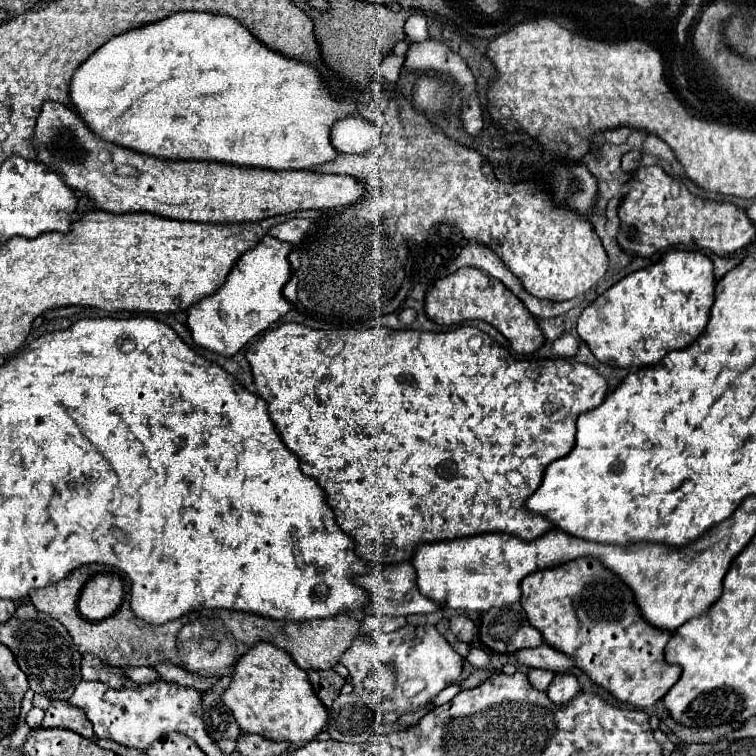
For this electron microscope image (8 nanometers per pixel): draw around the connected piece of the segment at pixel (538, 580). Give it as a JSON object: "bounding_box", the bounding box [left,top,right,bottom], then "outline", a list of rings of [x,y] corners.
{"bounding_box":[521,559,681,707],"outline":[[[573,559],[535,571],[525,577],[521,591],[521,605],[527,619],[541,631],[543,641],[571,659],[575,657],[577,667],[621,703],[651,707],[679,681],[681,667],[667,663],[663,653],[671,633],[651,629],[643,621],[631,589],[603,567],[601,561]]]}

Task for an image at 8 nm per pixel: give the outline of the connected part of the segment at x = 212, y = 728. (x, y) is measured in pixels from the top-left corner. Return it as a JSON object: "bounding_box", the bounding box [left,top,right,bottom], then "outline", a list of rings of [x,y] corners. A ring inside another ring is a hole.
{"bounding_box":[203,677,239,739],"outline":[[[221,677],[207,693],[203,693],[203,721],[211,739],[237,739],[239,725],[233,713],[223,705],[221,693],[231,683],[231,677]]]}

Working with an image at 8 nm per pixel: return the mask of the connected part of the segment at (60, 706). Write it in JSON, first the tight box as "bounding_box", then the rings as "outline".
{"bounding_box":[43,701,93,739],"outline":[[[51,701],[49,709],[45,711],[43,727],[61,727],[61,729],[71,729],[87,739],[93,739],[93,727],[91,721],[87,721],[85,713],[71,705],[69,701]]]}

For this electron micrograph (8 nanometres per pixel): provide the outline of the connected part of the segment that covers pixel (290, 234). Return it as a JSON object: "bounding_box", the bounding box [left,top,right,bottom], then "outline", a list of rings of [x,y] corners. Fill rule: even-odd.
{"bounding_box":[267,219,313,245],"outline":[[[289,219],[289,221],[283,221],[283,223],[275,225],[275,227],[271,227],[267,235],[275,237],[279,241],[287,241],[287,243],[295,245],[305,237],[305,233],[311,227],[313,227],[313,221],[309,221],[309,219]]]}

